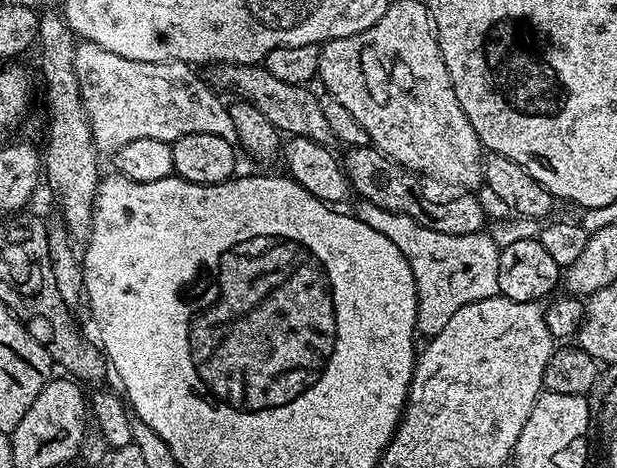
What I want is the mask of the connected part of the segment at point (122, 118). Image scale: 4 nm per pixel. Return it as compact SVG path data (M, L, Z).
M82 42L76 50L74 66L94 147L103 153L117 153L128 142L140 138L173 142L184 134L197 132L237 141L229 107L222 105L223 97L213 87L210 89L189 64L133 60L112 54L112 50L104 50L99 44Z

